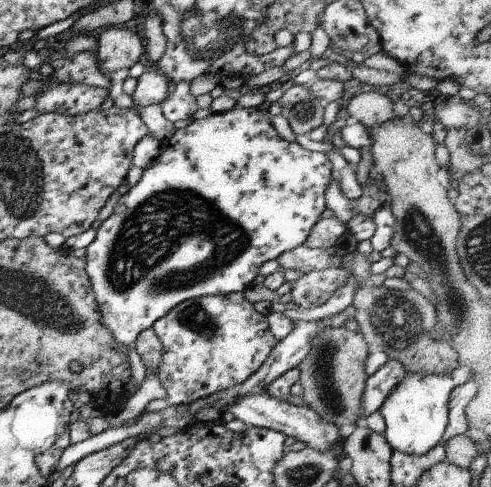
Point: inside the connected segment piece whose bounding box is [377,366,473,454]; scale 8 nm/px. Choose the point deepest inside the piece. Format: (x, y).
(415, 413)

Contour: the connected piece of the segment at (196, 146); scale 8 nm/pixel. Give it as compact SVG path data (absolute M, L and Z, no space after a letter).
M233 107L225 112L210 113L201 119L191 119L187 126L174 129L168 139L160 141L159 156L142 170L141 178L135 186L131 186L123 196L119 196L113 211L100 222L95 231L95 238L85 247L83 262L91 290L95 296L100 312L100 323L109 330L117 348L127 352L127 348L135 342L137 334L165 316L171 308L181 301L207 295L225 296L229 293L242 292L259 273L260 266L268 260L277 258L288 250L297 248L305 242L309 231L325 209L325 188L329 186L333 169L326 154L303 149L296 142L287 142L277 136L273 126L269 124L268 112L255 108Z

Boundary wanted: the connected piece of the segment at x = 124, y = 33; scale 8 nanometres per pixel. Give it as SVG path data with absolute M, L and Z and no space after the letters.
M107 27L96 40L96 67L101 74L110 74L137 63L143 53L144 38L140 31Z

